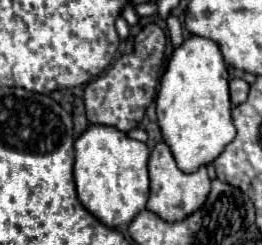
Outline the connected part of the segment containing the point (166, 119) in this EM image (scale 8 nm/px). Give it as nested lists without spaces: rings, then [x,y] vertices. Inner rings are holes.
[[[189,36],[183,40],[169,56],[155,104],[163,140],[173,148],[177,164],[181,164],[185,172],[193,172],[193,168],[213,162],[235,136],[235,126],[231,122],[229,72],[219,44],[203,36]]]

